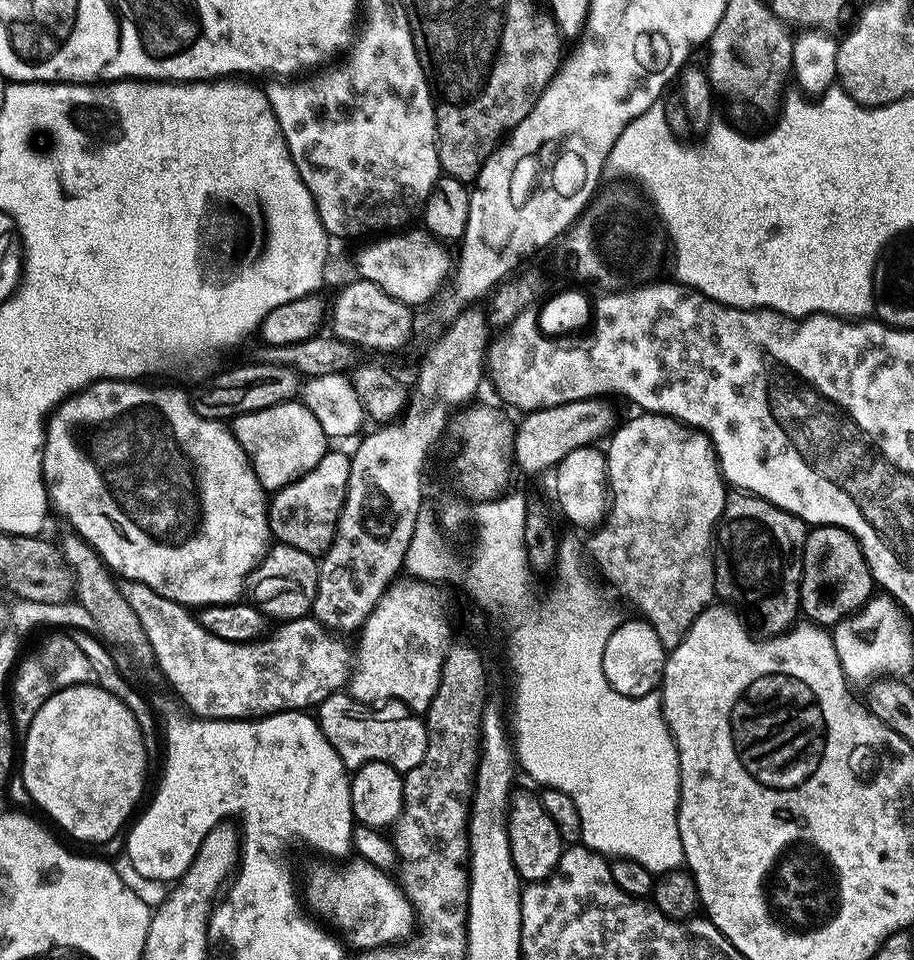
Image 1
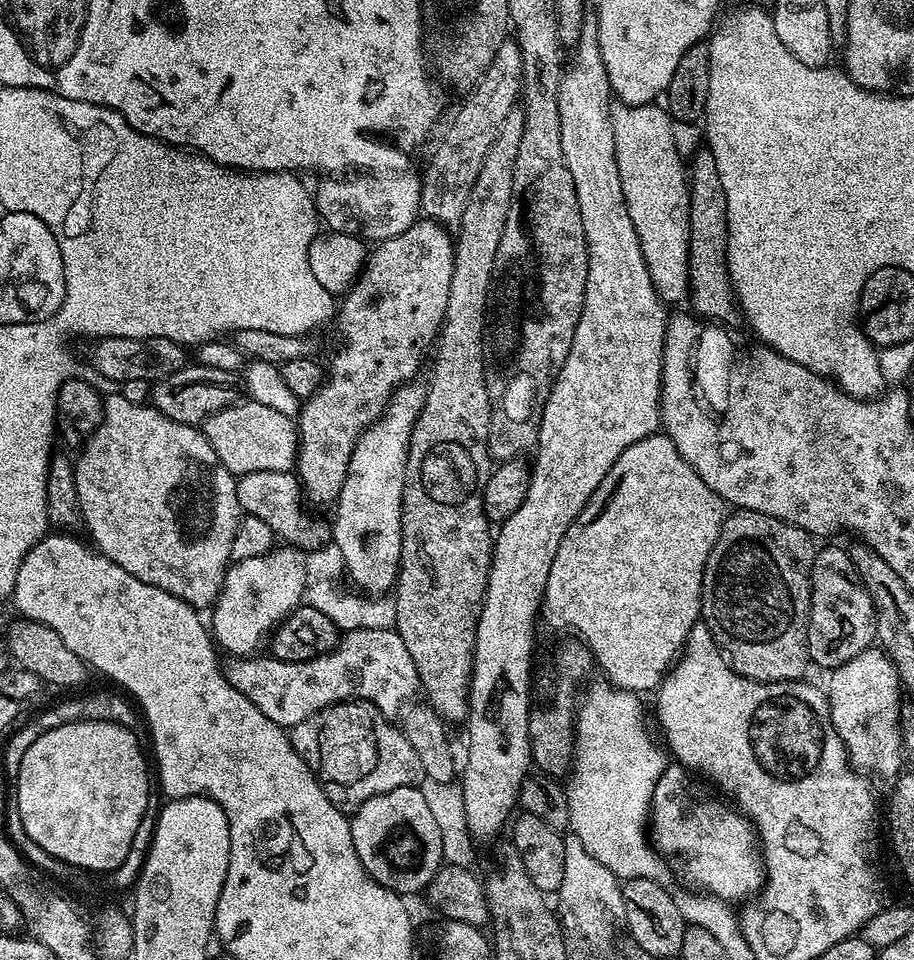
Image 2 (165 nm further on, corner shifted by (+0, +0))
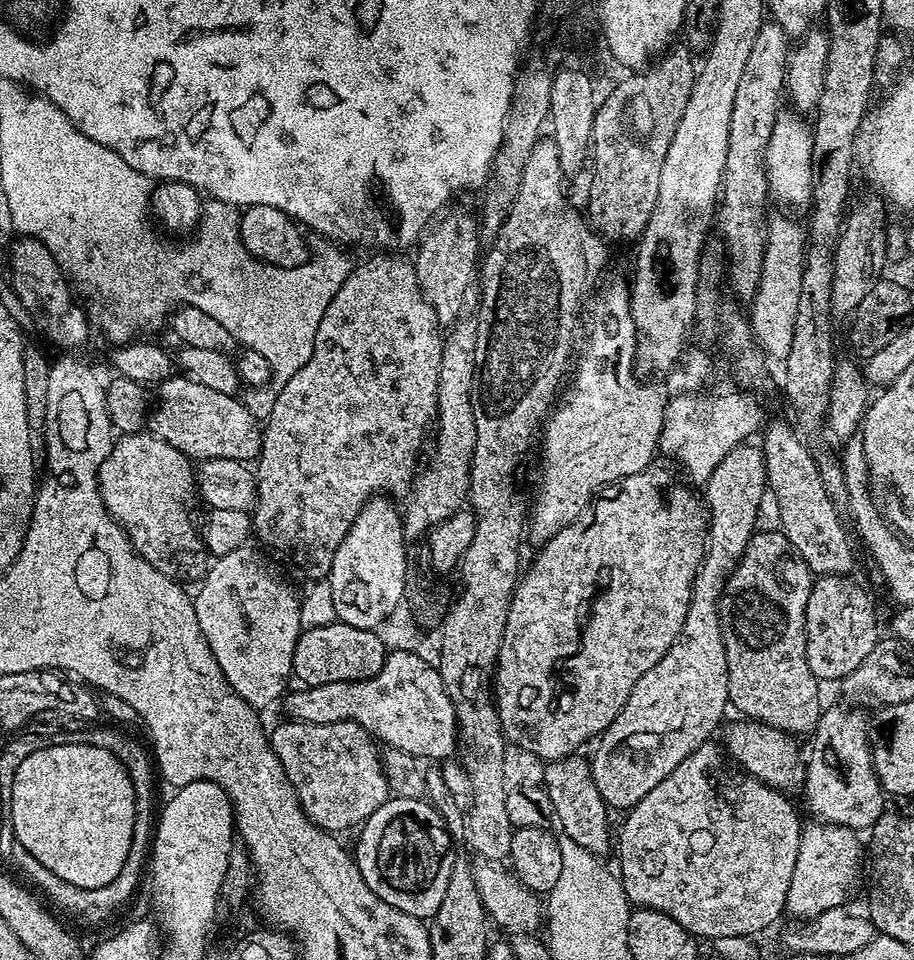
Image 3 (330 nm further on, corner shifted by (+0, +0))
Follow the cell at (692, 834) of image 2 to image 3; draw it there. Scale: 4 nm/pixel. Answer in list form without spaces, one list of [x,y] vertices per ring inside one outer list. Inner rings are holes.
[[[709,742],[698,746],[694,754],[690,754],[682,763],[674,769],[646,798],[642,798],[633,808],[627,809],[624,825],[620,828],[620,840],[618,836],[618,848],[620,844],[620,868],[618,875],[623,883],[624,892],[633,905],[658,909],[667,913],[681,924],[686,931],[697,938],[709,936],[709,941],[714,942],[718,937],[747,936],[755,937],[755,932],[768,928],[780,915],[785,915],[788,907],[788,891],[791,879],[794,878],[794,868],[798,862],[798,850],[800,849],[800,833],[802,823],[796,808],[792,805],[791,795],[785,794],[781,789],[772,788],[761,780],[745,772],[723,747],[716,742]]]

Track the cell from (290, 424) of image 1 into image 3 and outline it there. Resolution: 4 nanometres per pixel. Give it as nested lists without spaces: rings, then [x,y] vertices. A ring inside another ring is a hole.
[[[173,374],[160,382],[158,391],[146,420],[147,431],[174,446],[185,458],[196,462],[218,458],[252,462],[259,457],[262,424],[243,399],[218,394],[218,390],[209,390],[183,374]]]

